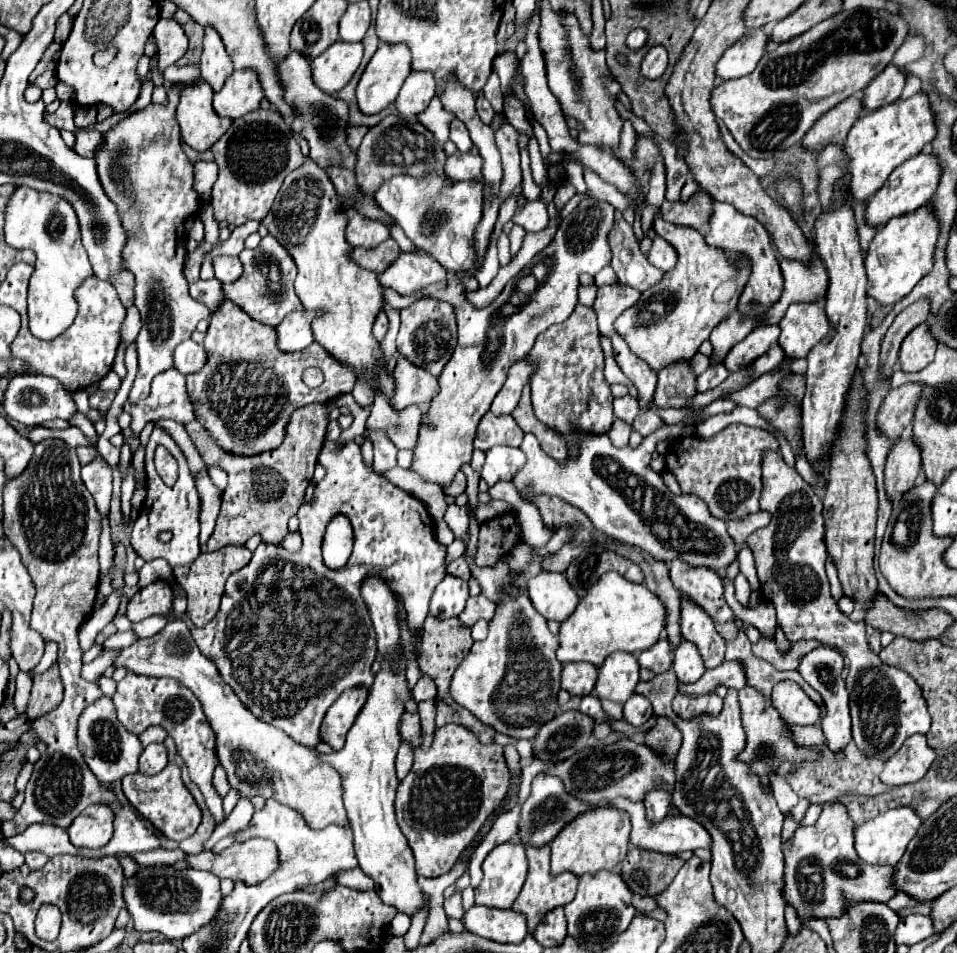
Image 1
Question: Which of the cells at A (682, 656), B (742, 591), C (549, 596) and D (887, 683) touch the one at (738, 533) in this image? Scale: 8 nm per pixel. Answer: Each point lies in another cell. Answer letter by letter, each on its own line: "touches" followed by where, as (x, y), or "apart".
A: apart
B: apart
C: apart
D: touches (761, 527)

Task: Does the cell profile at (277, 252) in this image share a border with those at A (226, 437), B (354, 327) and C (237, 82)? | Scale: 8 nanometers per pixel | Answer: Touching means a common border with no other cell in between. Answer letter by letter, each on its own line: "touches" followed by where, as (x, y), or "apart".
A: touches (248, 314)
B: touches (294, 265)
C: apart

